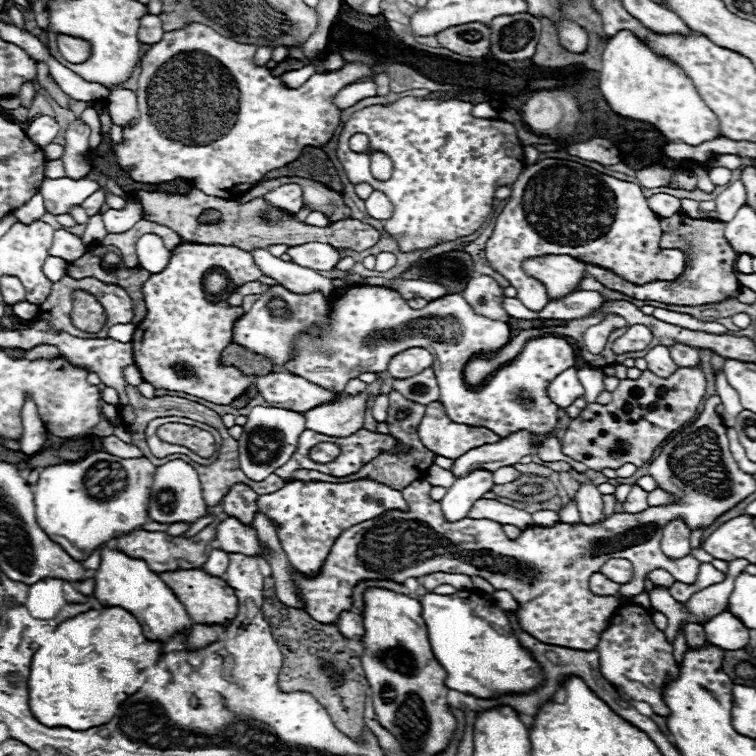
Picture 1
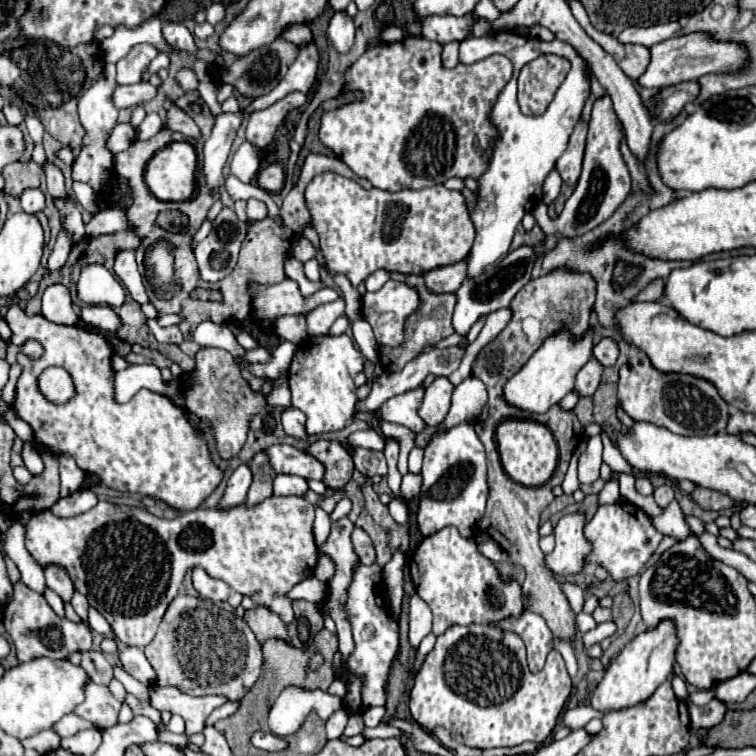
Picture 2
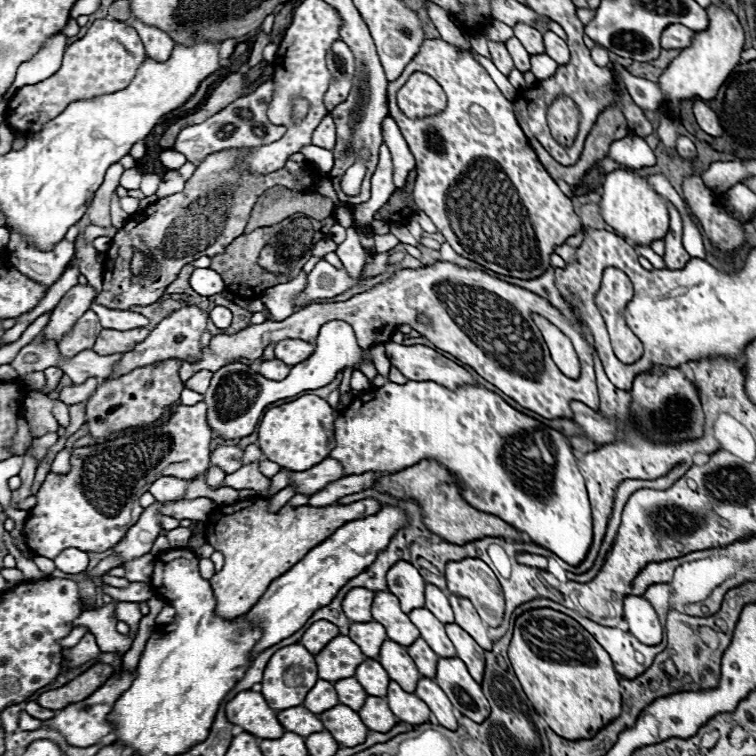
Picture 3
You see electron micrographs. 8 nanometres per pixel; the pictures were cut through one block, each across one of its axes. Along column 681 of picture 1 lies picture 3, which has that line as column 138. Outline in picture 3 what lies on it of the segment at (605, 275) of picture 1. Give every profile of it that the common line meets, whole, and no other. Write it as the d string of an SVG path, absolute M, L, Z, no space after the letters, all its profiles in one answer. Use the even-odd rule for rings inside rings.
M236 148L236 150L222 150L206 156L202 164L198 164L192 178L186 180L186 186L182 192L162 198L156 204L136 212L130 216L124 228L118 230L118 234L112 240L112 248L106 252L106 272L104 272L104 290L98 296L98 302L106 308L118 308L128 310L130 306L146 306L154 304L166 286L170 286L176 278L182 266L194 262L200 256L216 256L226 250L226 246L244 234L244 226L250 218L250 212L262 192L268 188L282 184L286 188L314 188L316 178L320 172L310 164L304 162L300 168L300 178L286 172L286 168L280 168L278 172L270 174L250 174L238 168L238 162L244 160L250 152L256 152L256 148ZM134 250L144 252L146 256L152 256L154 270L146 276L132 276L130 272L130 260Z

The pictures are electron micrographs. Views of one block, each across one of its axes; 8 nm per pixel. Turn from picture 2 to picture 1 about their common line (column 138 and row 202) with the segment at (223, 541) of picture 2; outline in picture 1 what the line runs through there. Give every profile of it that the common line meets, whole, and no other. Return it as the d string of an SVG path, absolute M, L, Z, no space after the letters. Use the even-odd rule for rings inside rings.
M548 158L526 166L524 172L518 176L512 188L512 196L498 216L494 234L486 244L486 258L490 266L498 270L506 280L510 280L510 284L518 290L516 298L528 310L540 312L548 304L548 292L542 282L524 274L522 260L526 260L528 256L568 254L586 264L606 268L634 284L646 284L652 280L676 280L676 276L680 276L684 270L684 254L678 250L660 250L660 236L660 220L648 208L648 202L638 184L616 180L578 162Z

